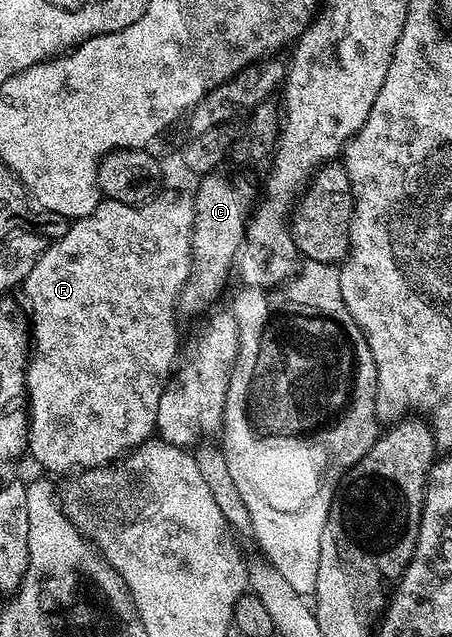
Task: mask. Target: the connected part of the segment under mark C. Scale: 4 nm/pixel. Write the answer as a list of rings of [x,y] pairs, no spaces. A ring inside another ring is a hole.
[[[216,171],[200,176],[199,186],[193,189],[195,199],[195,218],[193,219],[193,239],[191,240],[191,274],[183,284],[179,293],[178,312],[187,317],[195,317],[198,313],[206,314],[211,304],[223,293],[227,280],[232,280],[235,268],[235,257],[243,242],[247,230],[247,218],[257,204],[257,185],[247,177],[226,177],[223,171]]]

